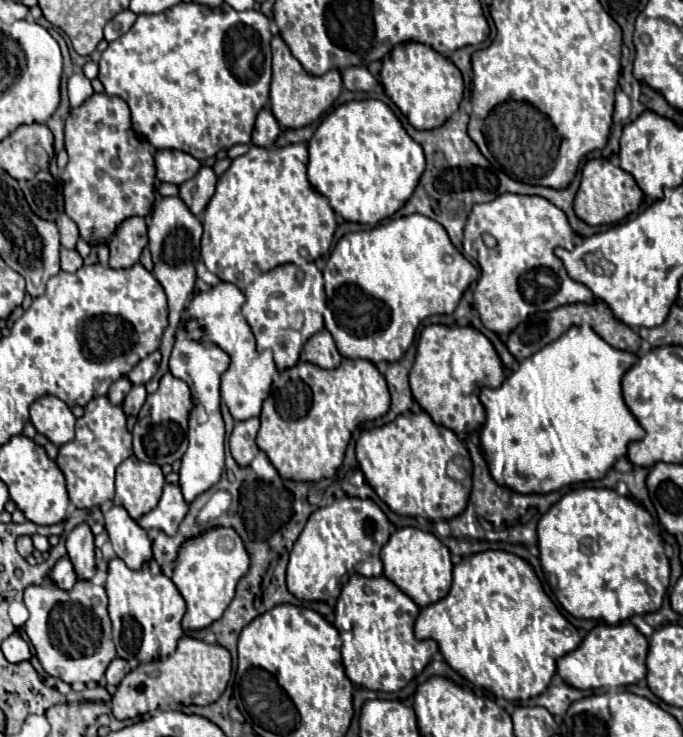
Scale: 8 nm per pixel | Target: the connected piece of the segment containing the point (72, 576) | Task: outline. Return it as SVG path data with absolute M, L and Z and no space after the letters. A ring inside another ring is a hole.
M68 557L60 559L60 561L54 565L54 569L50 571L50 579L52 579L52 583L54 583L56 587L60 587L62 591L70 591L70 589L74 587L74 583L76 583L76 573L72 571L72 563L70 563Z

